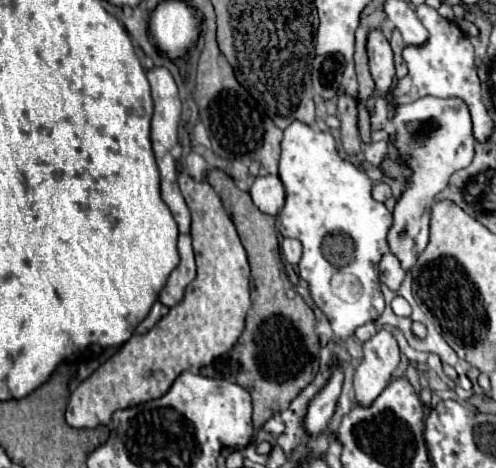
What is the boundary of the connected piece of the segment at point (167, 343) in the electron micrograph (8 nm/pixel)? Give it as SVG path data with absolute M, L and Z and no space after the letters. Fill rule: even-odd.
M181 172L179 188L191 213L190 236L197 278L185 290L183 300L173 306L157 326L147 334L133 334L111 360L99 366L77 390L73 390L65 414L67 424L73 428L109 424L115 410L161 398L181 372L197 372L209 366L215 358L229 352L243 332L245 314L249 310L249 264L245 248L209 182L195 182L189 174Z

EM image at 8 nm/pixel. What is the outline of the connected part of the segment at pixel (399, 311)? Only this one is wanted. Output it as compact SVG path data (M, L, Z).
M395 296L393 302L391 302L391 308L393 308L393 312L397 316L405 316L407 318L411 314L411 306L409 306L409 302L403 296Z

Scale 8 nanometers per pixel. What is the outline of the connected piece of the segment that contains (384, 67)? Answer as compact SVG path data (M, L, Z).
M373 30L369 34L367 52L369 52L369 68L371 68L371 76L375 80L377 96L379 98L387 98L387 92L393 86L395 66L393 66L391 46L385 40L385 36L381 34L381 30Z

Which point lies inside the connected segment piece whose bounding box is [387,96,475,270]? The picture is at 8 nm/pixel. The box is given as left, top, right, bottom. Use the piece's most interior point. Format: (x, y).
(435, 134)

